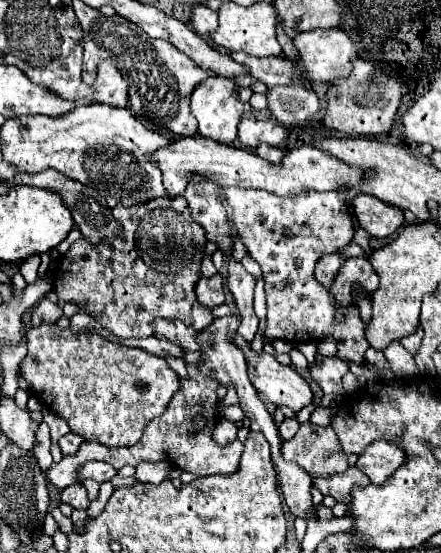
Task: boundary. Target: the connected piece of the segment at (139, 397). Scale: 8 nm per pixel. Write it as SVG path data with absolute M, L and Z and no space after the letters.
M41 325L41 327L31 327L31 329L27 329L27 357L19 363L19 373L21 373L21 377L29 383L29 389L31 389L31 393L39 399L39 403L45 405L45 409L49 409L49 411L57 413L59 417L63 417L73 433L77 433L77 435L81 435L81 437L85 437L85 439L89 439L89 441L101 443L101 445L105 445L105 447L133 447L133 445L141 439L145 425L149 425L149 421L151 421L153 417L163 415L165 409L167 409L169 399L173 397L173 393L179 391L179 377L167 367L167 361L165 361L165 359L161 359L161 357L157 357L157 355L151 355L151 353L147 353L145 349L117 345L117 343L105 339L95 327L85 327L85 329L77 331L77 333L75 333L71 327L61 329L61 327L57 327L57 325Z

